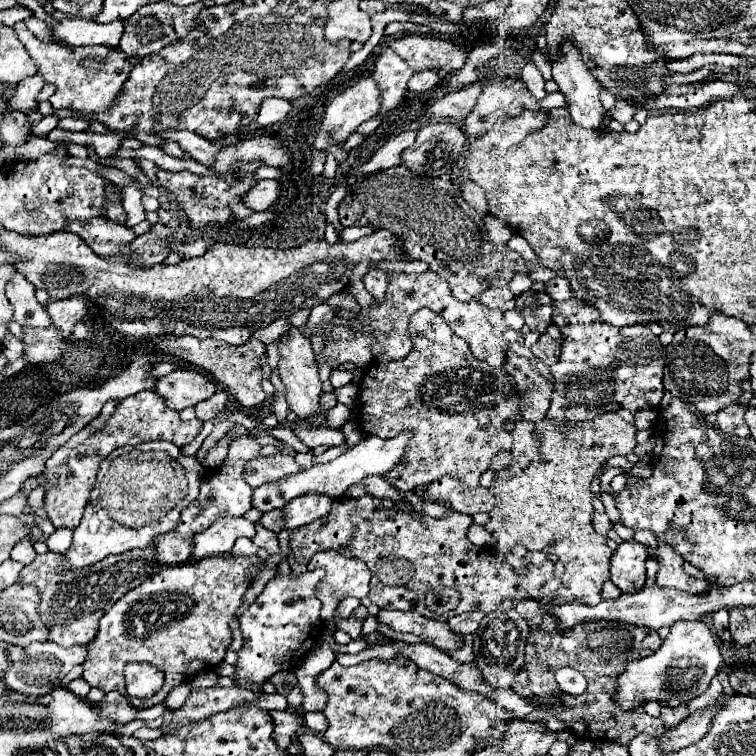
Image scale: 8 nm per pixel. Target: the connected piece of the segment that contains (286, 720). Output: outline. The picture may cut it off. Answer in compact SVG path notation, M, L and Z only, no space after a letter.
M272 710L274 720L274 740L280 748L288 748L292 744L292 736L304 726L304 720L296 714L296 710Z

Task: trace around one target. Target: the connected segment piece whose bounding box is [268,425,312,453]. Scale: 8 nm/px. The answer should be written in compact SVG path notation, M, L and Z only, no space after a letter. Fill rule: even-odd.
M276 426L276 428L268 428L268 432L279 441L292 447L297 453L308 453L312 449L303 444L294 434L293 430L288 426Z

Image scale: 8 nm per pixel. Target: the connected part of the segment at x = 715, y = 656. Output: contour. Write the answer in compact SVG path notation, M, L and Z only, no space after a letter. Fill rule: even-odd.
M698 620L676 622L670 628L668 638L662 642L662 646L654 654L626 664L624 672L618 676L618 682L616 682L614 702L620 710L636 710L650 700L656 700L656 702L662 702L664 706L676 708L680 704L690 702L696 696L692 696L692 694L688 696L688 692L686 694L672 692L672 680L702 682L702 684L710 686L710 680L718 674L722 664L724 664L724 658L720 654L720 648L704 622L698 622Z

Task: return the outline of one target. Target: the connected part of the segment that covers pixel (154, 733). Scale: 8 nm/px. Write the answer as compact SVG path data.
M143 727L143 728L138 729L133 734L133 736L143 741L147 741L147 740L150 741L150 740L155 740L164 734L165 734L165 730L162 728L150 729L147 727Z

